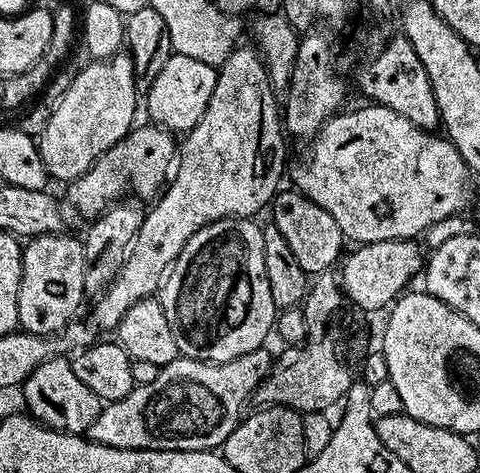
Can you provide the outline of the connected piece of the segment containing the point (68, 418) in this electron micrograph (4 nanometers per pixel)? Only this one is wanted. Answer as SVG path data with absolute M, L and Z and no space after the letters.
M66 356L50 358L37 366L22 383L20 393L26 401L25 413L49 430L58 430L61 434L85 435L92 428L92 424L96 424L96 416L100 416L104 405L96 392L86 387L77 378L76 372L72 372L70 358Z

